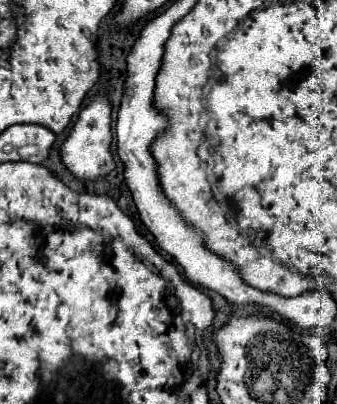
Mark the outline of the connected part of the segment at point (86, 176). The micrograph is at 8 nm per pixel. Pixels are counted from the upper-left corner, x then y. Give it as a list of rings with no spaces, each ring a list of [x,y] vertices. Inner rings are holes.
[[[105,96],[93,98],[93,102],[81,110],[73,130],[69,132],[69,138],[61,146],[61,160],[63,164],[81,180],[91,180],[109,174],[115,168],[113,156],[109,152],[111,144],[111,104]]]

